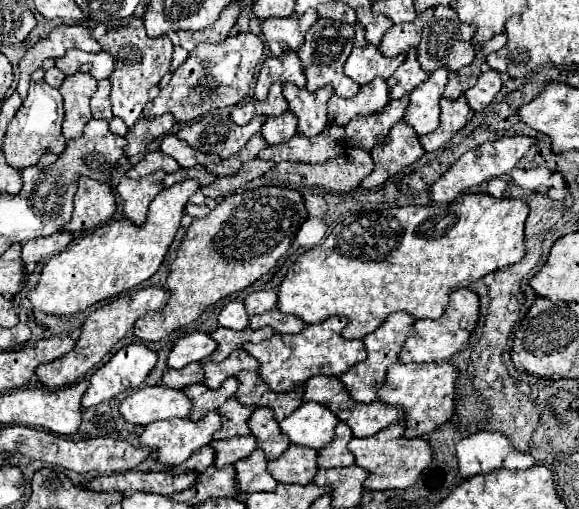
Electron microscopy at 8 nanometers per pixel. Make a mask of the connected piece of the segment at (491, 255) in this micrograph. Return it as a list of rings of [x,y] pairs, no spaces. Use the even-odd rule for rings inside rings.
[[[468,193],[468,195],[462,195],[462,201],[430,205],[430,207],[392,207],[392,209],[382,209],[382,211],[364,211],[362,215],[358,215],[358,213],[350,215],[350,217],[342,219],[322,243],[318,243],[316,247],[304,251],[296,259],[296,263],[290,267],[290,271],[286,273],[286,277],[284,277],[284,281],[282,281],[280,289],[278,289],[278,305],[276,307],[278,307],[280,313],[296,315],[306,325],[320,323],[320,321],[324,321],[324,319],[328,319],[332,315],[346,317],[348,325],[342,331],[342,335],[346,339],[362,339],[364,335],[372,333],[374,329],[378,329],[380,323],[386,321],[386,317],[392,311],[404,311],[404,313],[414,315],[416,319],[438,319],[444,313],[444,309],[448,307],[448,299],[450,299],[452,291],[468,287],[472,281],[482,279],[486,273],[492,273],[492,271],[498,271],[502,267],[514,265],[524,257],[524,221],[526,221],[526,217],[528,217],[528,207],[524,207],[524,201],[496,199],[496,197],[490,197],[486,193]]]

